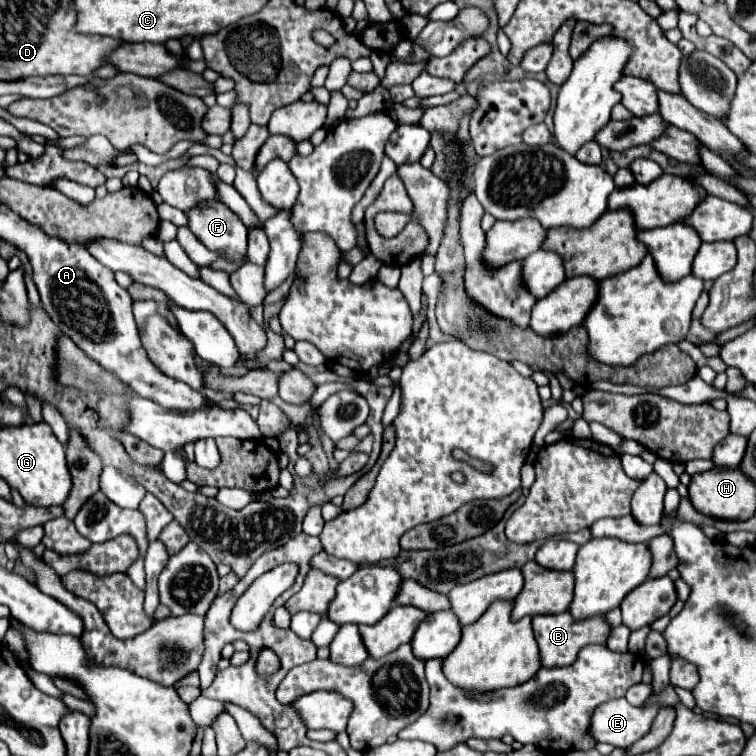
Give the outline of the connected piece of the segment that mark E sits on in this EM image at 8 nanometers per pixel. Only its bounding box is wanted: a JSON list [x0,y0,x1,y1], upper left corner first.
[590,698,658,748]

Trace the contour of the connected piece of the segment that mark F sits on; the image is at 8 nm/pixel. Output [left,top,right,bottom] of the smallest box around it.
[186,202,248,262]

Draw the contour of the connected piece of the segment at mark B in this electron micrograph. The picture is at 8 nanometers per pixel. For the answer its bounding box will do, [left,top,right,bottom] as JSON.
[532,612,610,668]

